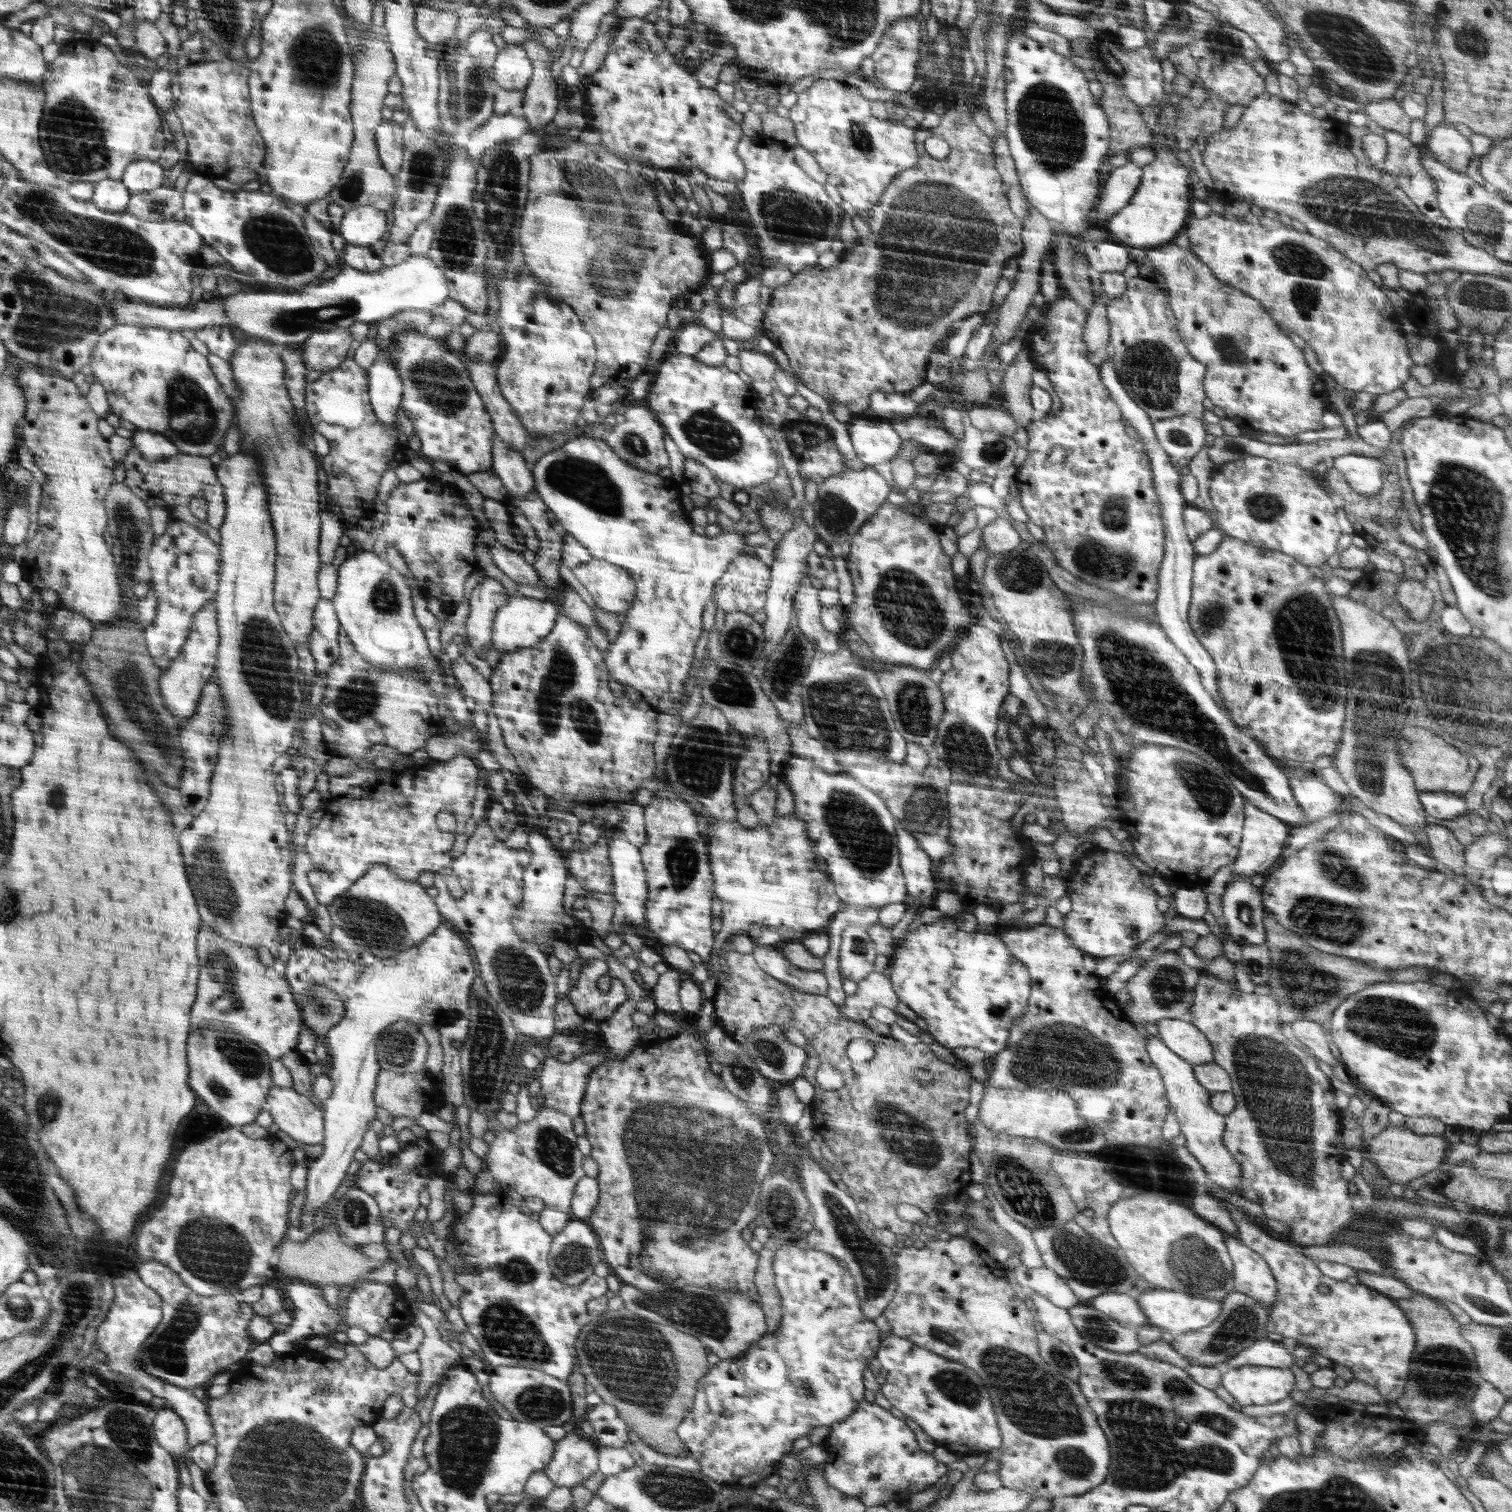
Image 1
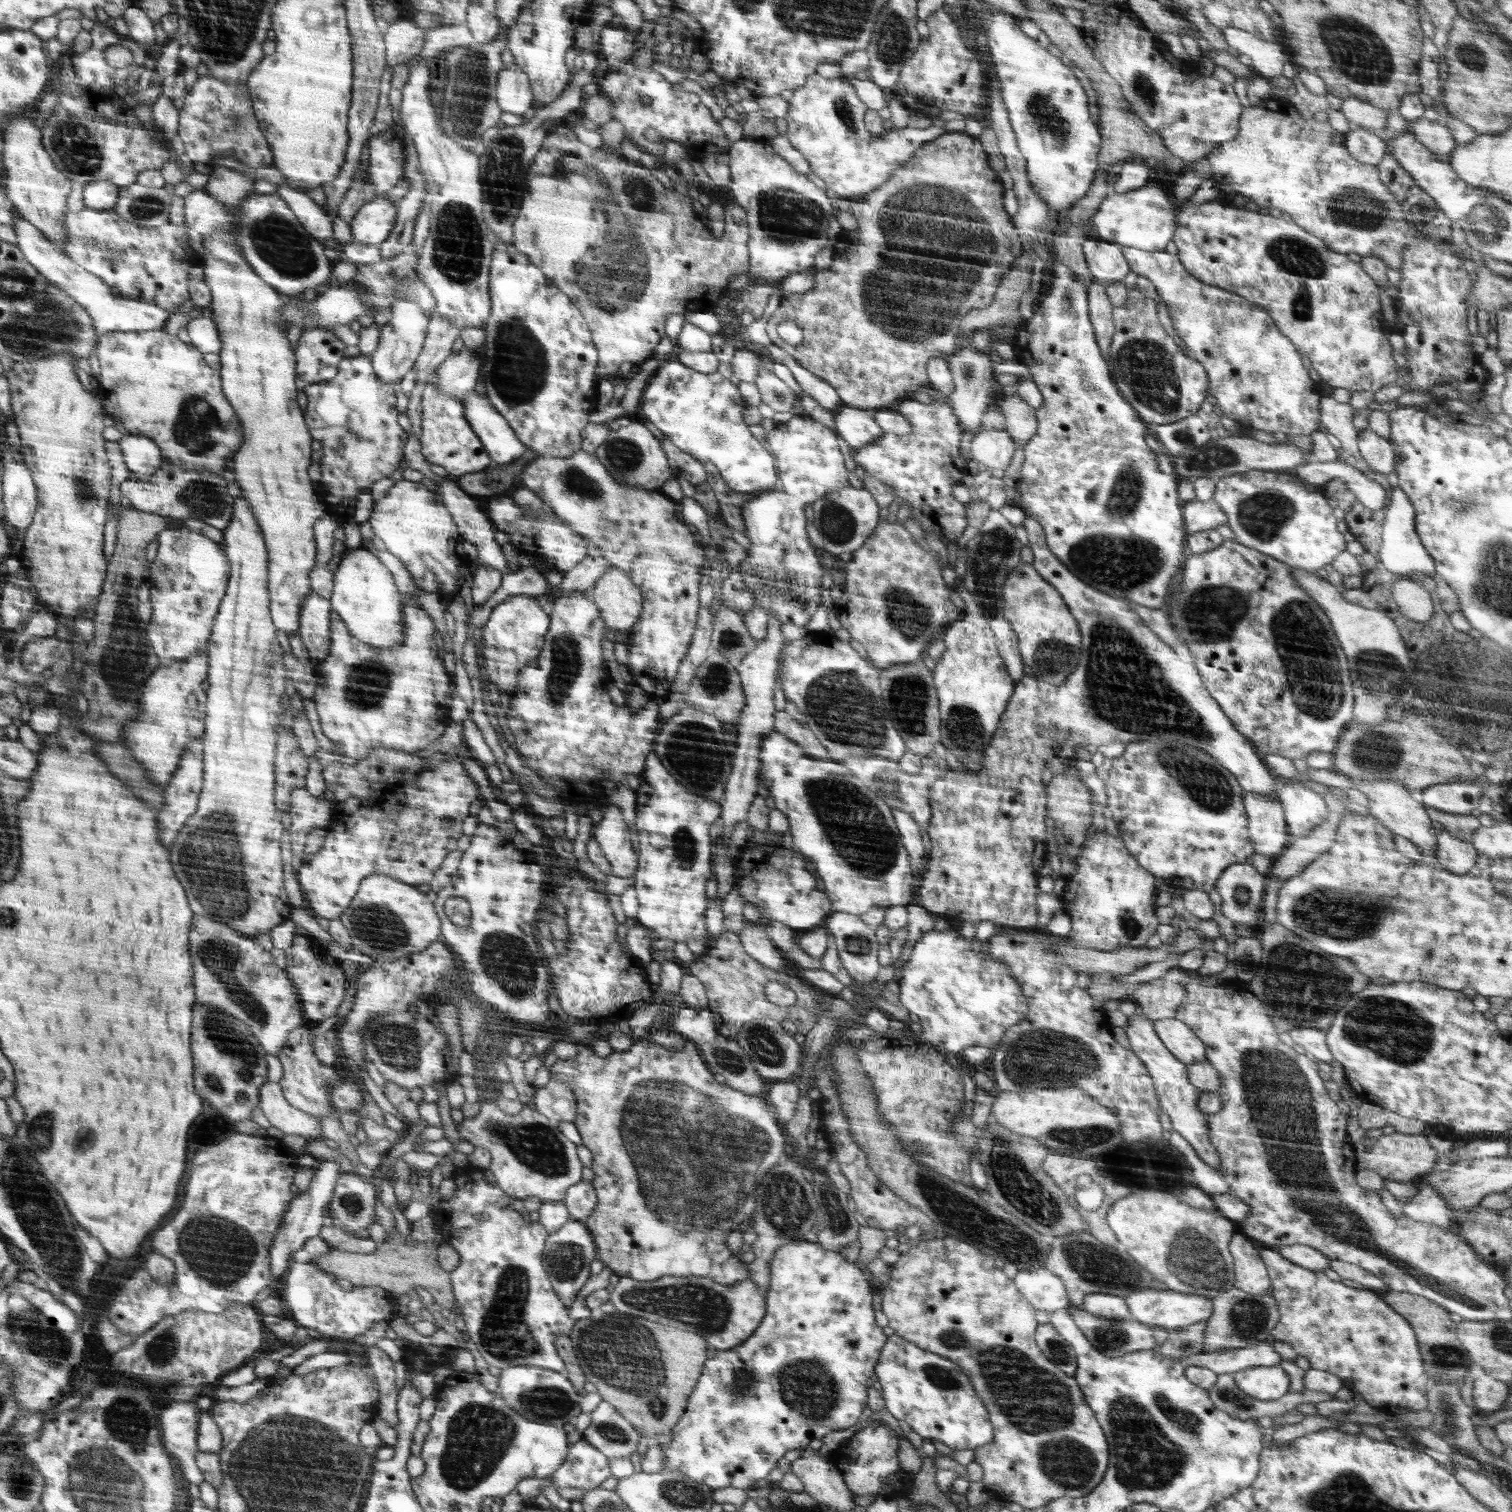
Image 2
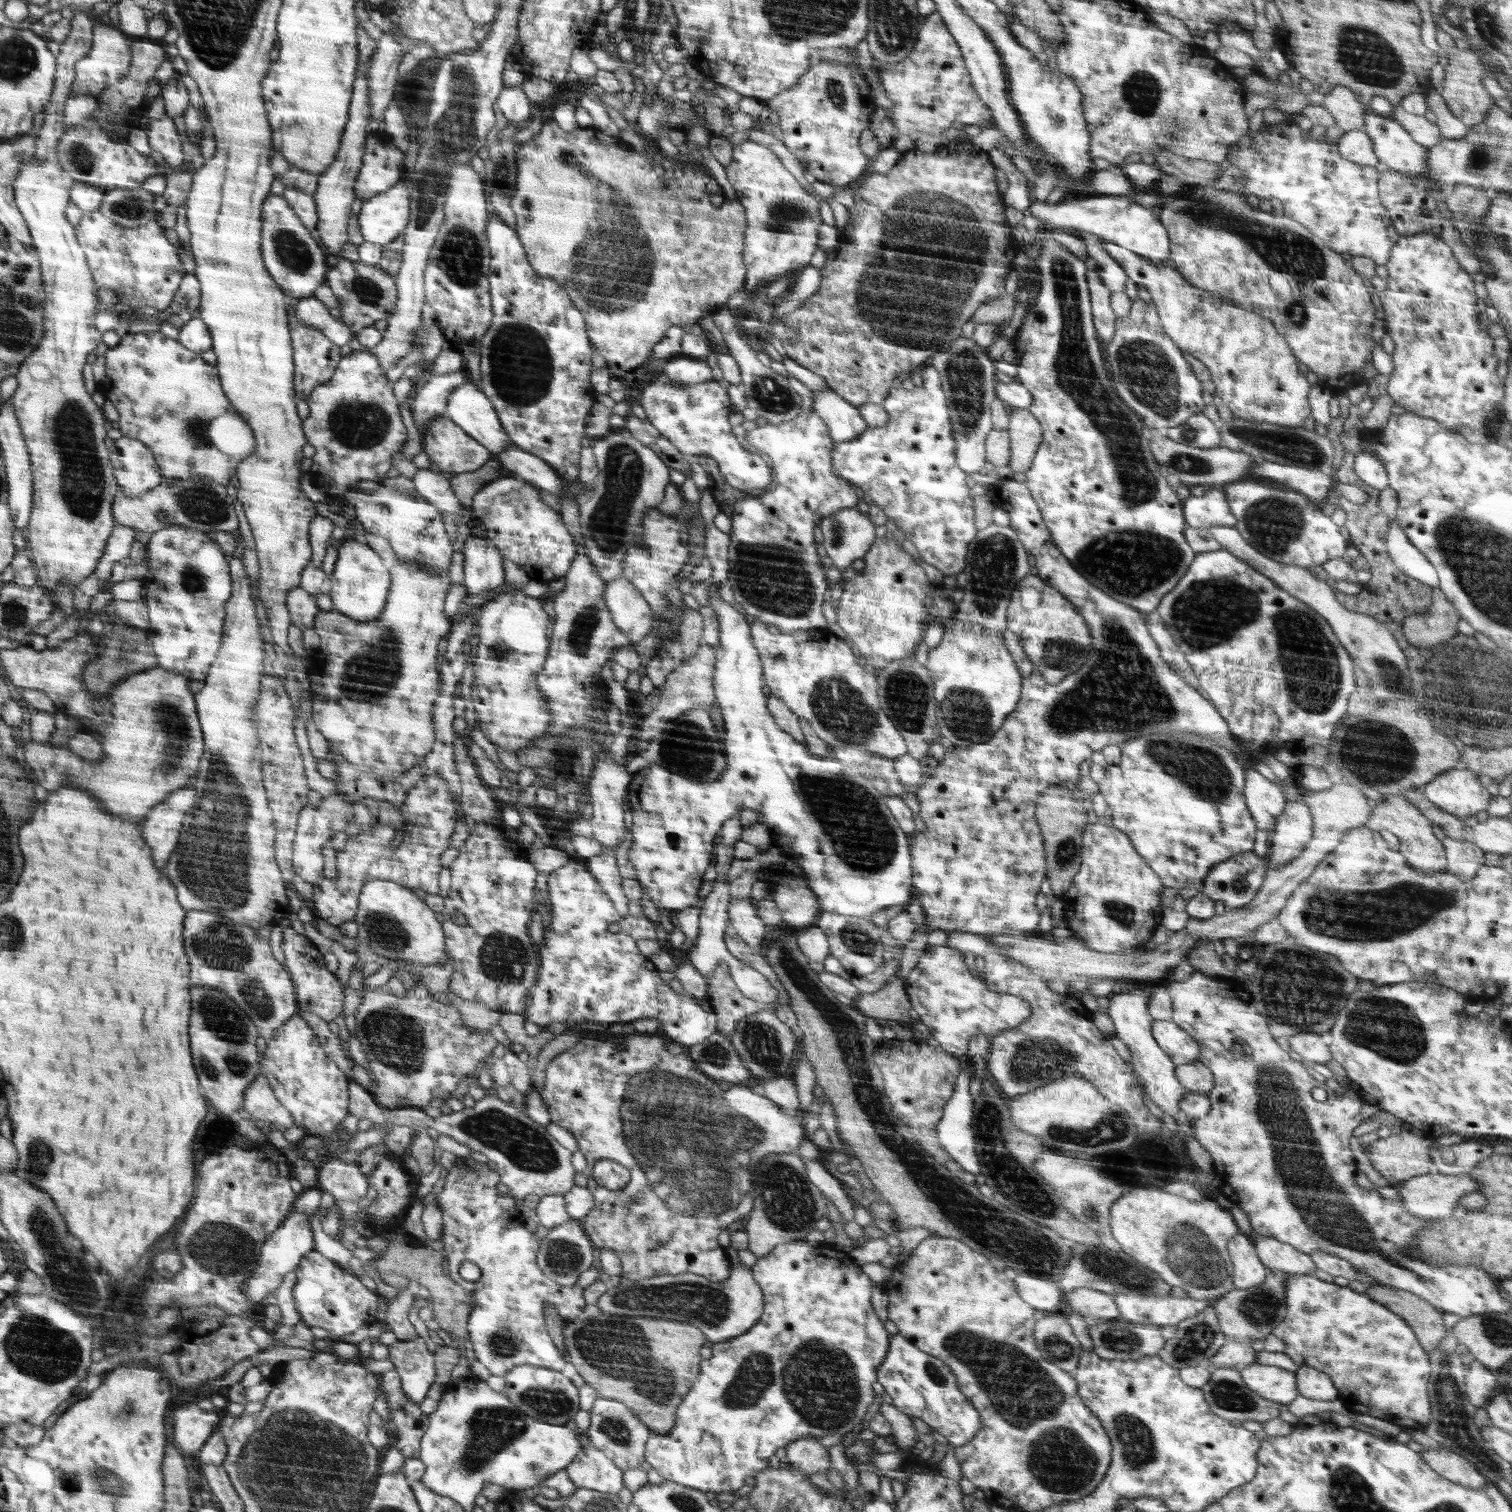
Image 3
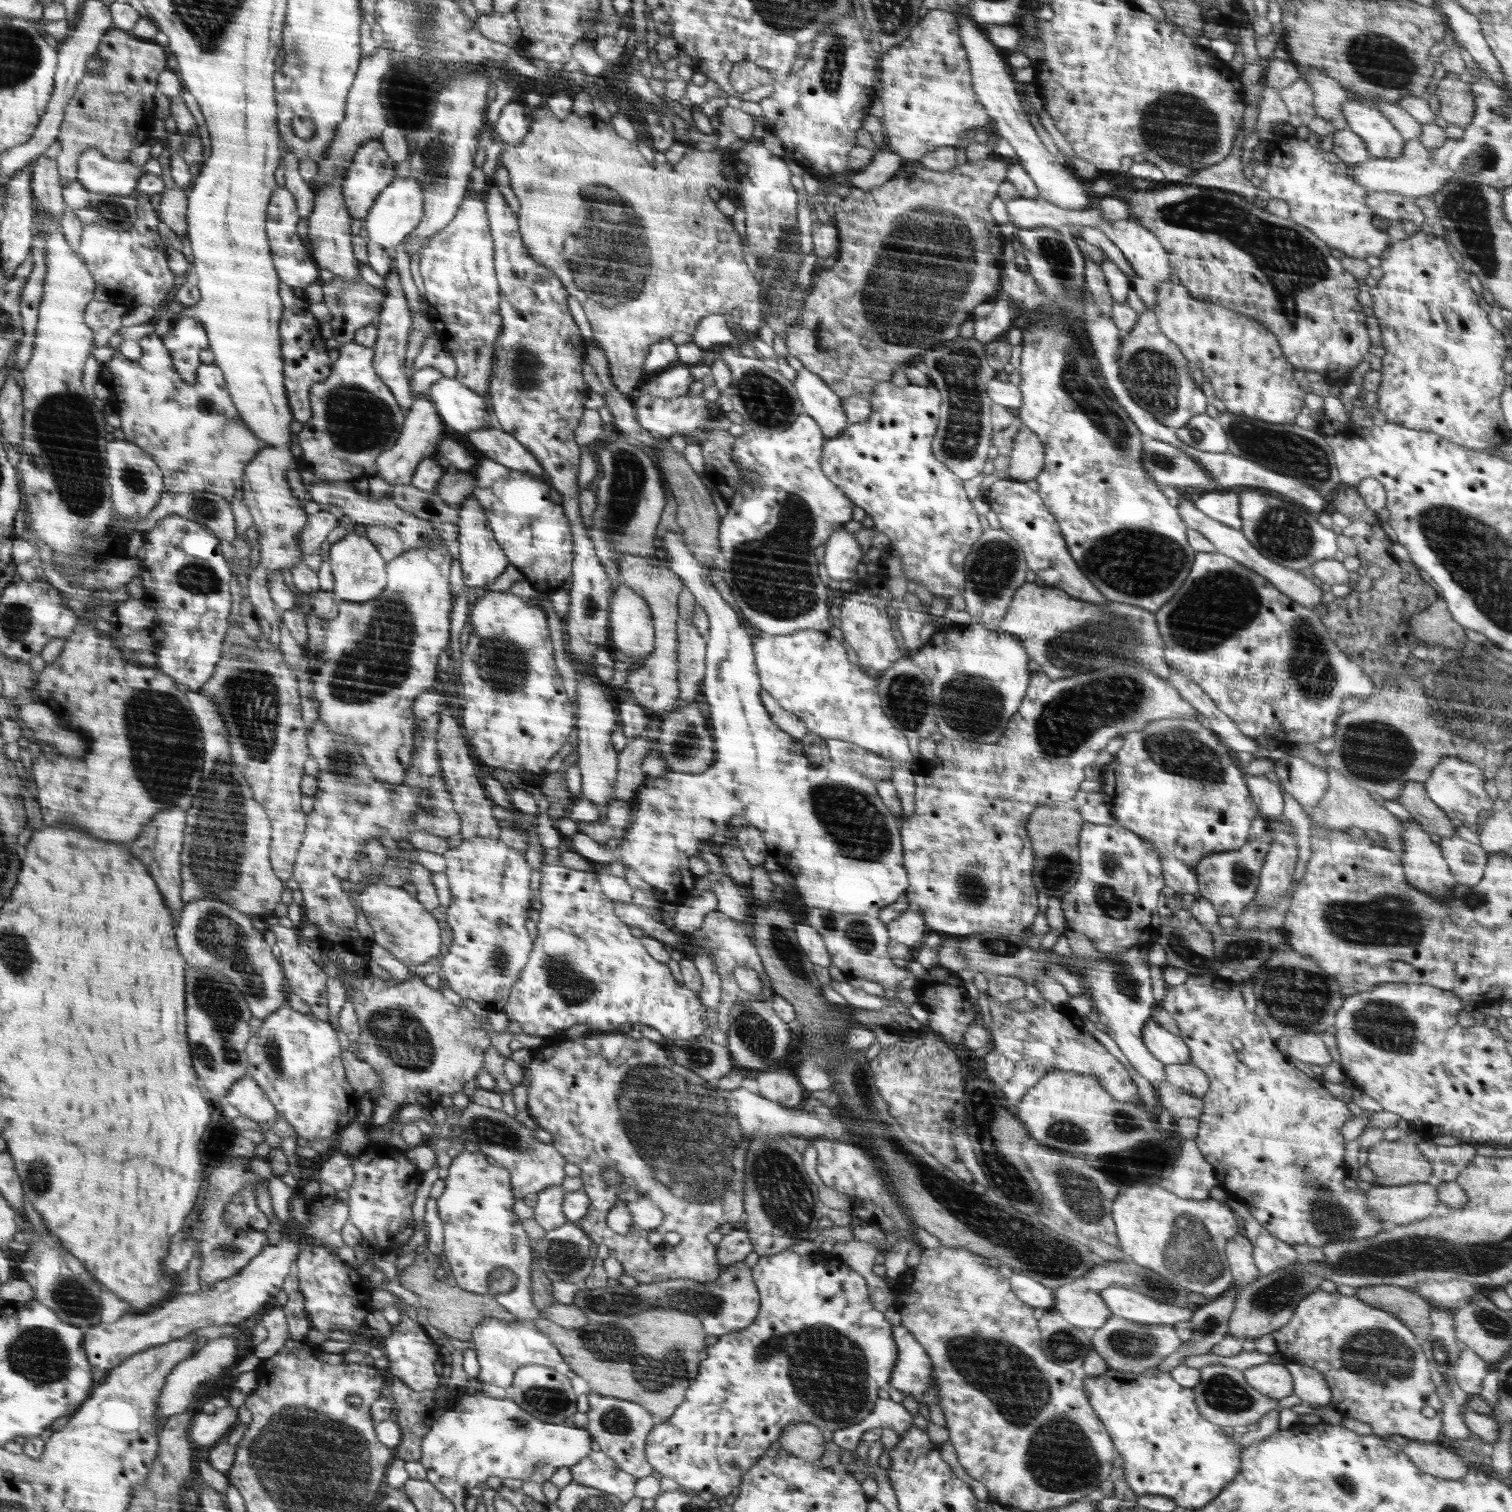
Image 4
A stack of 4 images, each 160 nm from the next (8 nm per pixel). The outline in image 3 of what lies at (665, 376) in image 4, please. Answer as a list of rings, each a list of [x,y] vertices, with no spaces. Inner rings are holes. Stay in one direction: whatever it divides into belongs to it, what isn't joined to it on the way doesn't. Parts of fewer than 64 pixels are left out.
[[[678,356],[663,363],[659,371],[674,385],[700,384],[713,379],[712,369],[704,358]]]

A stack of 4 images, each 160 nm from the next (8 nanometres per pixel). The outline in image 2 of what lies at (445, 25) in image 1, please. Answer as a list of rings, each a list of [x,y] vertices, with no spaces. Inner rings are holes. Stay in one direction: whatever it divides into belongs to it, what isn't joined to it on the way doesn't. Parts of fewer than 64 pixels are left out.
[[[398,18],[383,36],[386,40],[387,66],[394,68],[421,52],[428,38],[428,30],[418,28],[410,20]]]

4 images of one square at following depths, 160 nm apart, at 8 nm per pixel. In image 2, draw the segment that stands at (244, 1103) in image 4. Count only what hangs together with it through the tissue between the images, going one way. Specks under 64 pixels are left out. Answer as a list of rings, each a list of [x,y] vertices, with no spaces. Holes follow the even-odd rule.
[[[266,1081],[259,1090],[259,1099],[262,1114],[284,1135],[298,1135],[307,1141],[323,1139],[320,1120],[292,1106],[279,1083]]]

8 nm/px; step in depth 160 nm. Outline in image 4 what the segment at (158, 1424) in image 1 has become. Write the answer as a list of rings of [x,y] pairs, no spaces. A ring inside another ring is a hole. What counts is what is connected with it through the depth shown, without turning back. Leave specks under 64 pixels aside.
[[[232,1389],[226,1408],[217,1409],[213,1414],[193,1412],[193,1422],[189,1429],[189,1437],[197,1445],[212,1446],[226,1438],[239,1422],[239,1410],[245,1405],[246,1395],[240,1389]]]

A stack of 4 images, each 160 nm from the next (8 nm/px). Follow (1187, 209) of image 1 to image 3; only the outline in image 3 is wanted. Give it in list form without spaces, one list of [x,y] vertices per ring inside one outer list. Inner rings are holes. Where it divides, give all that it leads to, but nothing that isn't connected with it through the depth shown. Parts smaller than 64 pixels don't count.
[[[1098,195],[1080,200],[1061,200],[1058,204],[1034,202],[1027,213],[1040,222],[1043,230],[1073,231],[1083,236],[1096,235],[1104,241],[1113,242],[1152,260],[1154,264],[1169,261],[1169,238],[1164,225],[1157,218],[1156,209],[1136,205],[1130,196]]]

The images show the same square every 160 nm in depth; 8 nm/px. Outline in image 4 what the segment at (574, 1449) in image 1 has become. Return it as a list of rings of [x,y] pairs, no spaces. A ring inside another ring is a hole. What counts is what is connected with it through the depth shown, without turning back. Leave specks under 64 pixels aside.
[[[592,1451],[578,1465],[570,1467],[570,1472],[574,1482],[614,1494],[622,1503],[635,1496],[635,1476],[623,1471],[615,1459],[602,1451]]]

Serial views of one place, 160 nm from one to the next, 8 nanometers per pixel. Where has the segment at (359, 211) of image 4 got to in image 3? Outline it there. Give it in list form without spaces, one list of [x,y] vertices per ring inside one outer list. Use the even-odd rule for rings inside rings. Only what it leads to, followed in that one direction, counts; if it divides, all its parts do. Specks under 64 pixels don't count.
[[[370,133],[367,136],[363,166],[355,182],[355,198],[364,203],[398,185],[406,174],[406,154],[390,142],[383,144]]]

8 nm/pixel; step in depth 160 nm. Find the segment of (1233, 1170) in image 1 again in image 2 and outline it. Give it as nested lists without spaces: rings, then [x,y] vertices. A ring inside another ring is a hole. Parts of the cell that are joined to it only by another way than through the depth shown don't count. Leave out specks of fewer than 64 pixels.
[[[1137,1009],[1136,1014],[1129,1016],[1125,1032],[1132,1052],[1144,1063],[1148,1074],[1152,1077],[1160,1108],[1170,1117],[1172,1129],[1191,1144],[1196,1154],[1206,1164],[1219,1170],[1220,1158],[1208,1138],[1207,1115],[1197,1109],[1198,1097],[1201,1093],[1188,1080],[1187,1065],[1164,1046],[1150,1019],[1141,1010]]]

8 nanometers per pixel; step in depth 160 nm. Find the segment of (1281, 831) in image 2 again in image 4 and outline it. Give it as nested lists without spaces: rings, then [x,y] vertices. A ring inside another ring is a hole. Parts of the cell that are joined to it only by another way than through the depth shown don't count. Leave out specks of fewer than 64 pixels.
[[[1245,772],[1245,781],[1254,804],[1259,808],[1260,816],[1272,823],[1274,816],[1282,814],[1284,810],[1280,785],[1264,775],[1254,776],[1247,772]]]

